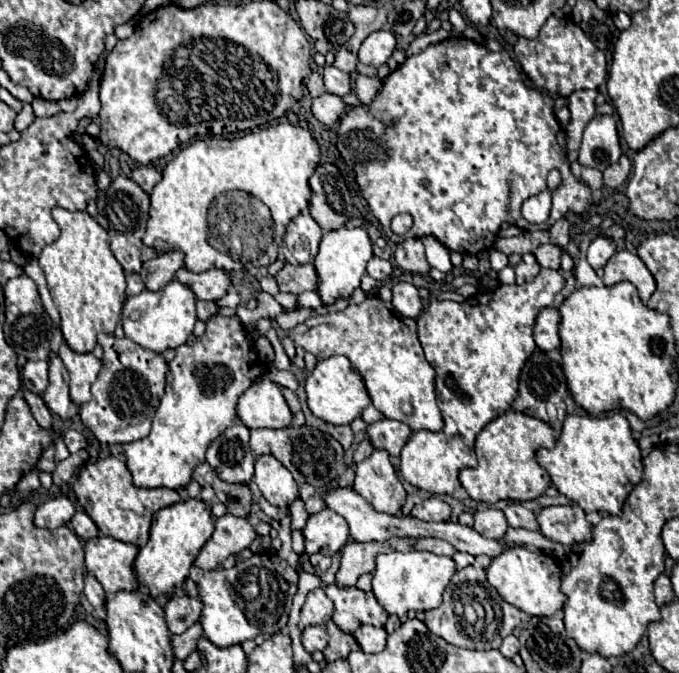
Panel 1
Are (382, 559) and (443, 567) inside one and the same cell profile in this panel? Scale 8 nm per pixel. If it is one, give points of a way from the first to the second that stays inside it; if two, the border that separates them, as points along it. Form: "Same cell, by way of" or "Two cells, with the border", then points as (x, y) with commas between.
Same cell, by way of (398, 566), (408, 564)

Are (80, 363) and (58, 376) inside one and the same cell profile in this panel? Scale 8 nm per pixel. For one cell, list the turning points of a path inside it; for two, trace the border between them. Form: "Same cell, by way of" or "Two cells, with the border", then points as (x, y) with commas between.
Two cells, with the border (58, 353), (65, 368), (69, 371), (69, 396), (79, 407)

